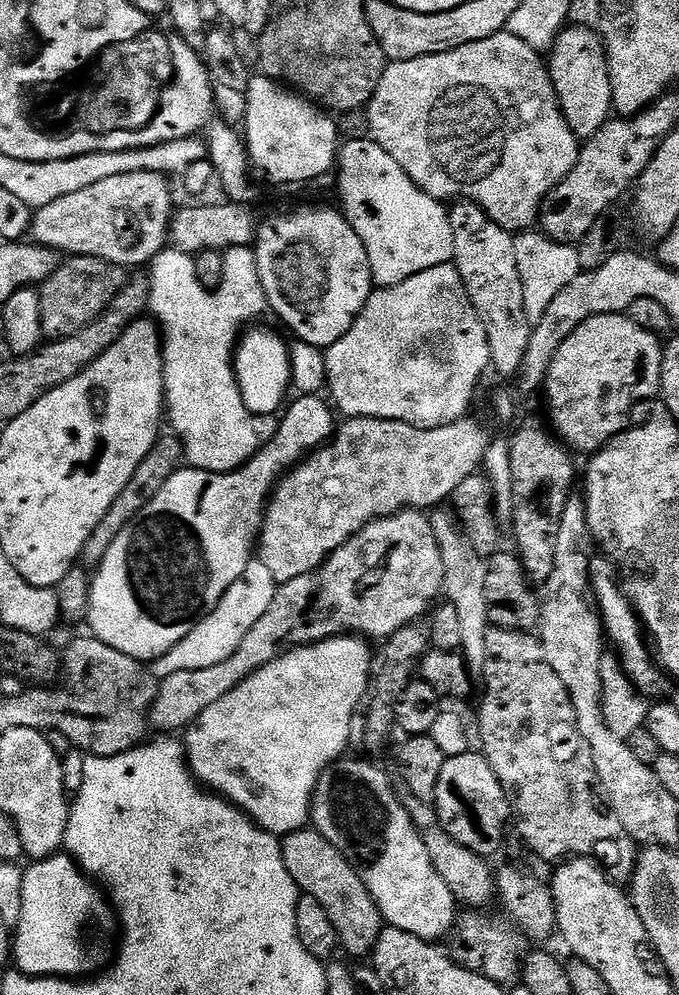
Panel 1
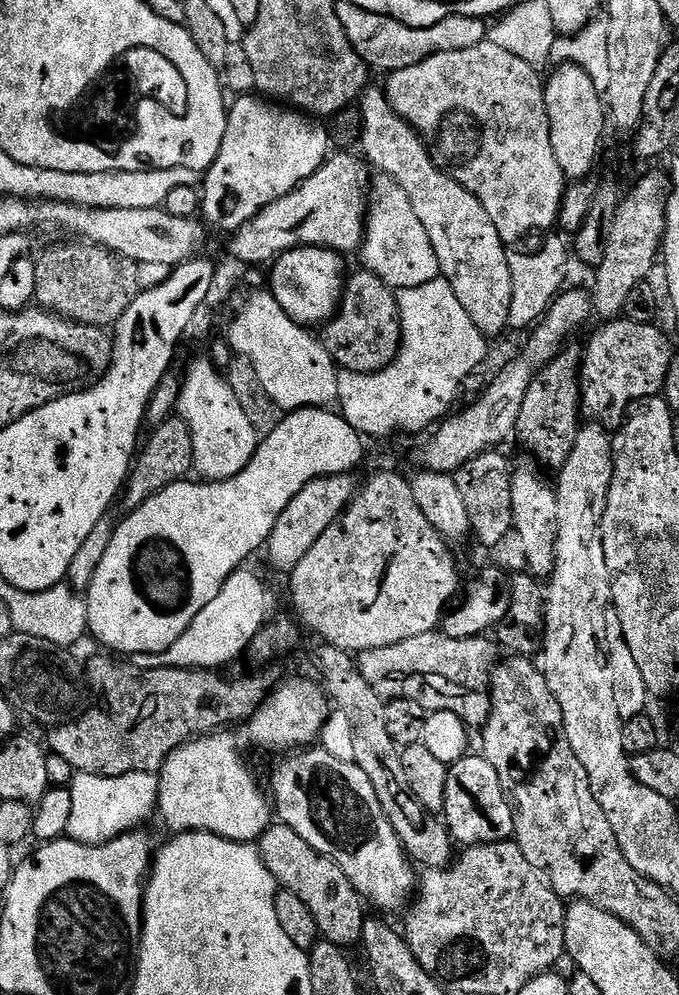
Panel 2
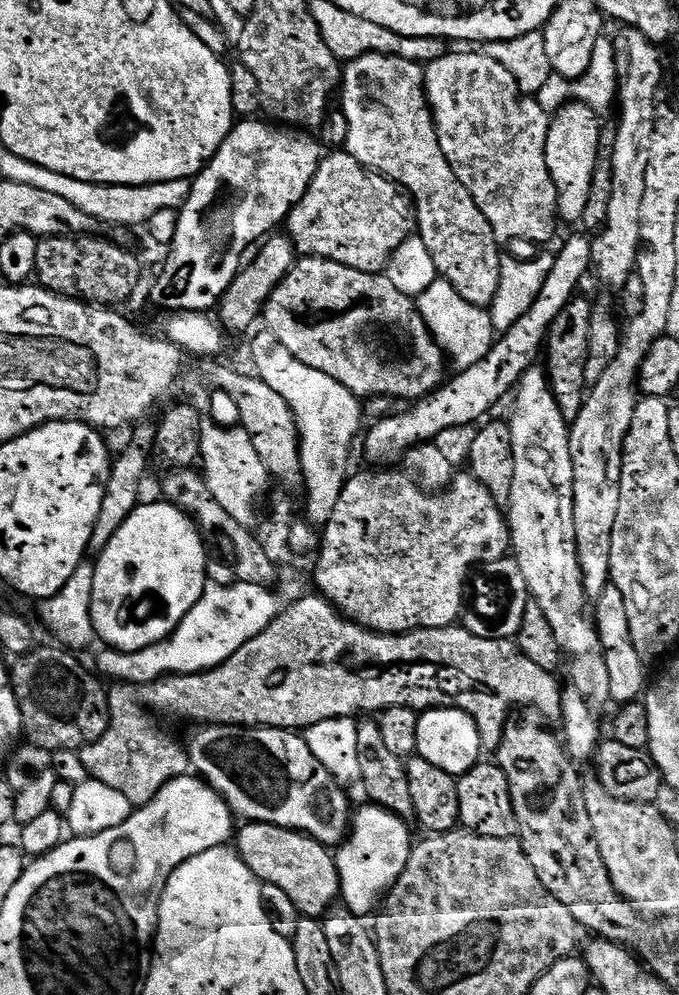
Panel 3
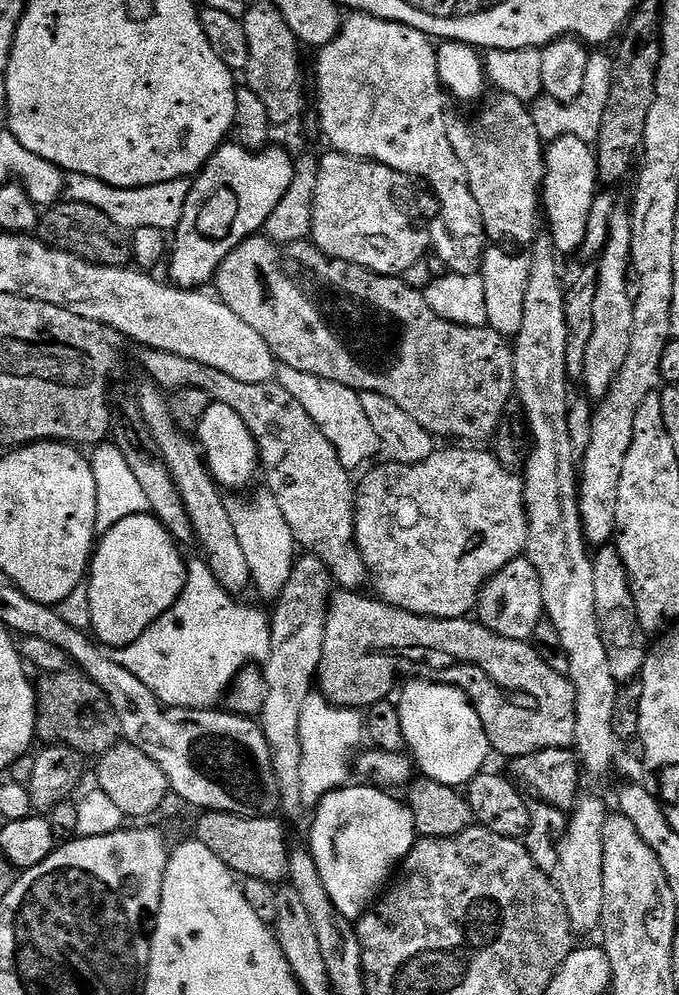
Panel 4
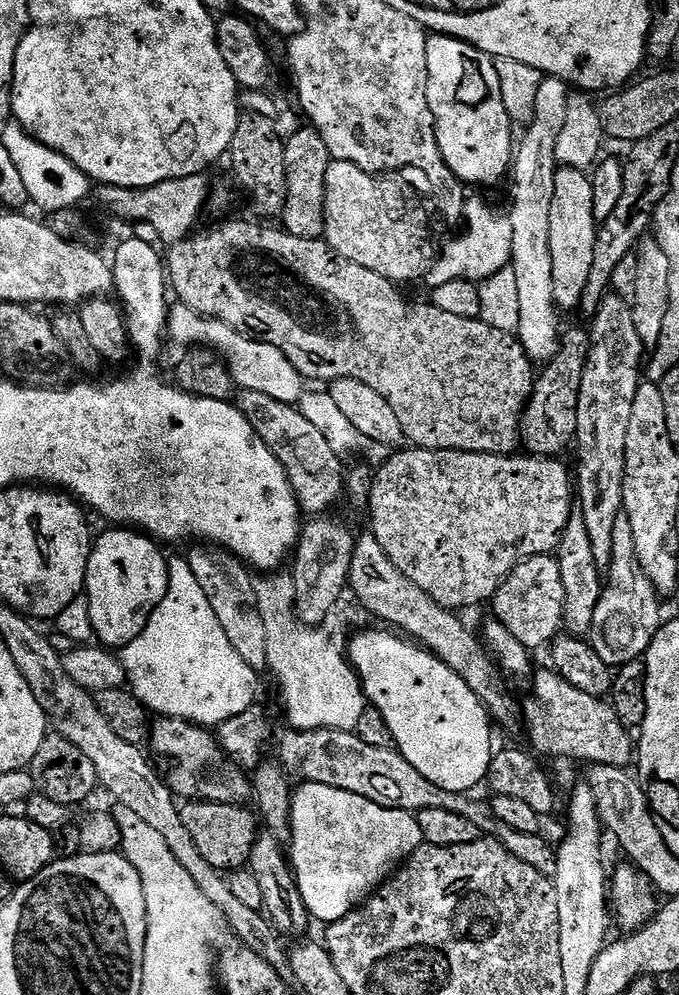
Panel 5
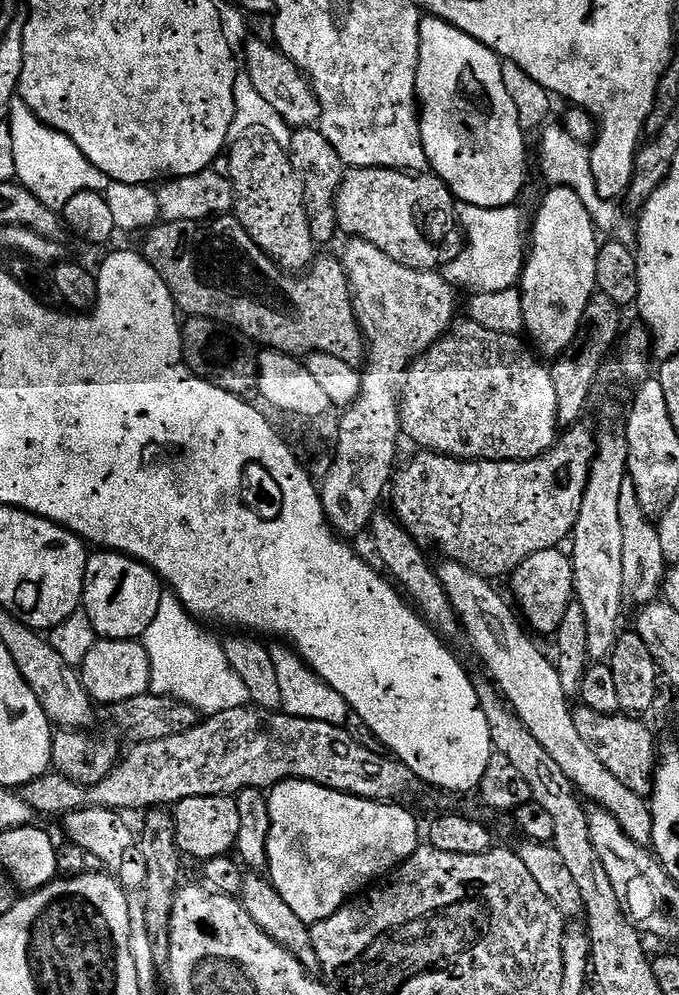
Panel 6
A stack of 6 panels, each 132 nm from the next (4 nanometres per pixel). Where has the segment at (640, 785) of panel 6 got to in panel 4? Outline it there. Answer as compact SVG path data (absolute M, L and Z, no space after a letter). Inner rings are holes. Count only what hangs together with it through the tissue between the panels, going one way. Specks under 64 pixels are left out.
M336 590L333 591L332 599L328 602L326 638L322 642L322 662L320 663L320 670L318 673L318 688L324 699L329 700L332 704L338 705L340 708L367 710L371 708L372 705L389 699L389 697L393 695L394 689L397 687L396 679L398 679L399 676L414 680L428 680L431 684L449 684L451 688L457 688L457 690L468 697L468 700L474 706L474 710L478 714L478 718L482 718L482 726L486 730L488 747L495 755L497 752L500 756L515 758L518 756L525 756L526 754L534 754L538 750L554 750L555 748L571 749L573 745L575 745L576 695L574 694L572 681L568 679L565 673L550 670L550 666L546 666L546 662L540 657L539 652L536 651L531 643L496 636L489 628L485 628L483 624L472 618L435 620L429 616L415 616L409 612L402 611L401 608L395 608L394 606L385 604L384 601L379 598L373 598L371 595L368 595L369 597L360 595L364 594L361 594L359 591L346 592L343 590Z

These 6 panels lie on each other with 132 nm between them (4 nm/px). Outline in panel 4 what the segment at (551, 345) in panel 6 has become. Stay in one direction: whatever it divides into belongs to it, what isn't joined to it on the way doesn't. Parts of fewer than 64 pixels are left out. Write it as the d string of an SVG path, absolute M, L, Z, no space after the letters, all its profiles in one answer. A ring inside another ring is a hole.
M572 136L551 141L544 154L544 171L542 212L546 220L548 216L547 235L550 237L550 243L557 253L579 253L586 238L586 218L590 218L590 206L594 206L598 191L596 153L593 145Z

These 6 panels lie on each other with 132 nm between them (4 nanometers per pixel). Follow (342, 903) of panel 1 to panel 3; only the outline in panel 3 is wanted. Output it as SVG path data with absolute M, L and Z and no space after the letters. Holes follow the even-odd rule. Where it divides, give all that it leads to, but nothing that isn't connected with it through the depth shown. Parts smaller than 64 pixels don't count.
M248 822L245 828L235 833L234 848L240 853L240 857L250 866L250 870L256 875L257 880L265 884L278 886L290 897L290 902L300 911L301 917L320 918L328 909L337 903L340 896L340 875L336 870L336 857L325 845L306 832L295 832L292 828L283 828L273 824L258 824Z

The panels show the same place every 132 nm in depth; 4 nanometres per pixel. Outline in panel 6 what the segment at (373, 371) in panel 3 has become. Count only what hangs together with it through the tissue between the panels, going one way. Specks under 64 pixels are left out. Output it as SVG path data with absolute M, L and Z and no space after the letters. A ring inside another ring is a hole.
M216 218L211 222L201 222L198 220L191 220L190 222L160 222L157 223L143 239L144 238L142 255L148 259L150 266L154 266L154 270L162 278L162 282L166 282L166 286L174 298L177 309L179 309L185 317L201 316L202 318L216 320L220 324L228 324L231 328L236 328L240 331L242 335L247 336L248 339L257 346L263 346L265 349L274 352L287 352L288 355L297 358L304 358L315 352L325 352L353 366L359 365L361 361L365 359L366 341L363 332L360 331L360 323L356 321L356 315L352 309L352 292L348 289L348 279L344 273L343 263L341 263L339 259L317 259L303 274L289 274L285 272L283 268L279 268L279 266L252 241L250 234L246 234L244 227L239 224L235 218ZM464 318L461 319L462 322L453 323L450 331L441 336L439 340L436 341L436 345L428 352L424 353L424 355L418 357L415 362L412 364L412 367L408 369L408 376L404 379L404 390L402 393L402 399L400 402L400 430L401 433L405 437L408 436L413 440L414 443L417 444L417 449L427 450L430 452L439 452L441 456L454 456L457 460L533 460L534 458L538 458L544 452L549 452L552 447L557 442L558 439L558 431L556 432L556 428L558 429L558 425L560 424L560 419L558 418L558 394L554 394L554 382L552 381L552 373L549 371L547 367L543 368L542 365L539 364L538 361L535 360L534 357L528 353L529 345L525 343L523 344L523 339L520 336L511 336L510 334L498 334L494 330L486 330L486 326L478 326L474 321Z

